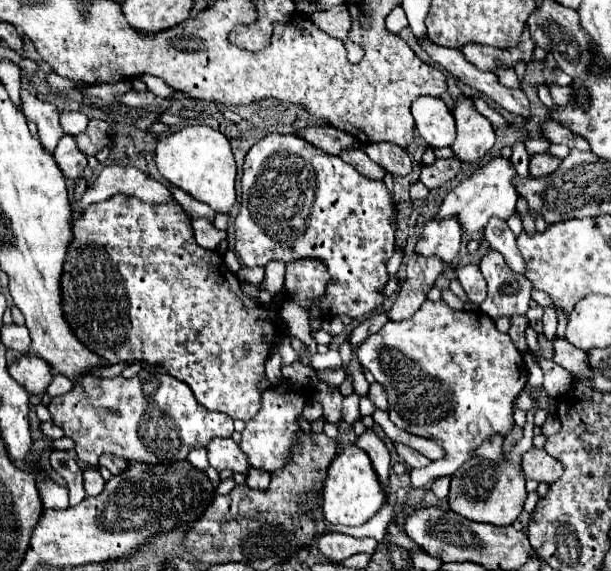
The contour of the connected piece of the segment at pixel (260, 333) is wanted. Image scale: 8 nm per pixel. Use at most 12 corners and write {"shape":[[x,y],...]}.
{"shape":[[177,202],[91,204],[75,336],[243,422],[287,334]]}

